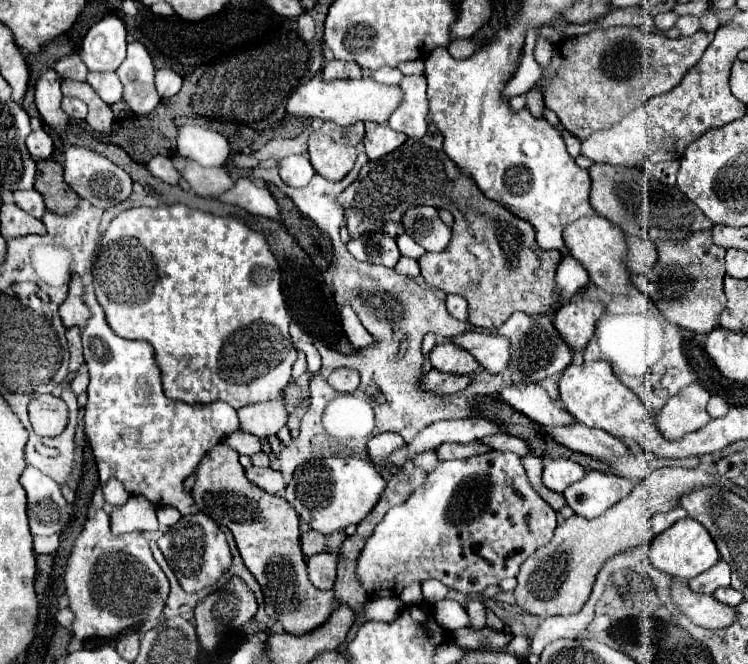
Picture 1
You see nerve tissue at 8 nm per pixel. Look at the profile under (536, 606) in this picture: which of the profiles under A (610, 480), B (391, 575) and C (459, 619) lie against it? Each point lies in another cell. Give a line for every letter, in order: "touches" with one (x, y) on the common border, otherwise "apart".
A: touches (608, 508)
B: touches (538, 548)
C: apart

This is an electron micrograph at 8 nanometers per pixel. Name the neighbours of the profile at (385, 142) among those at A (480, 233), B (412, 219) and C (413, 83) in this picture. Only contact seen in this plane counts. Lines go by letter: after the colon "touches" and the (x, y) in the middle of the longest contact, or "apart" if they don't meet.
A: touches (390, 152)
B: apart
C: touches (401, 132)

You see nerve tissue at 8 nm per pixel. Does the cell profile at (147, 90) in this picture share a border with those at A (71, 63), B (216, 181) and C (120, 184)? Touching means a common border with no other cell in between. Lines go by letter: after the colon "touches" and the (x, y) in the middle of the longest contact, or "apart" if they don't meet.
A: apart
B: apart
C: apart

